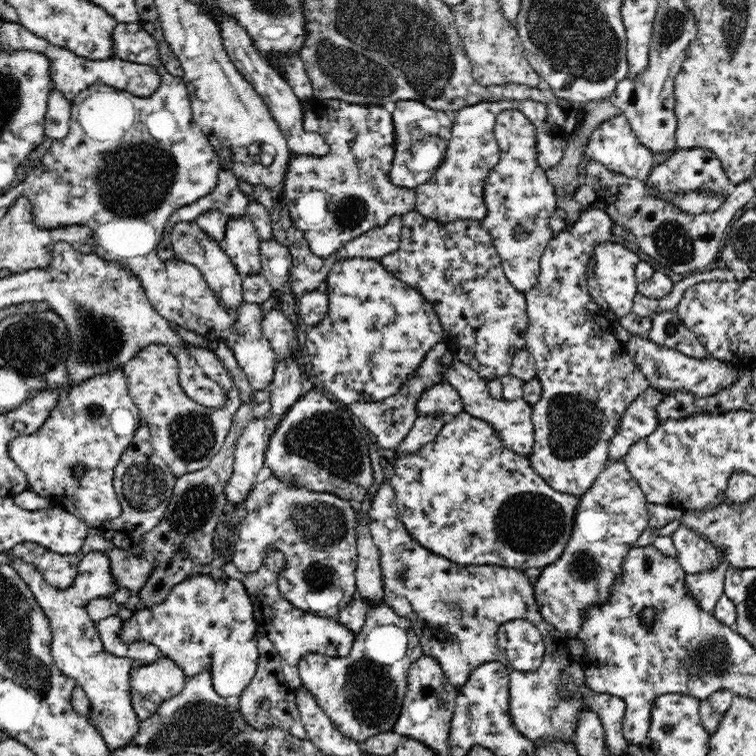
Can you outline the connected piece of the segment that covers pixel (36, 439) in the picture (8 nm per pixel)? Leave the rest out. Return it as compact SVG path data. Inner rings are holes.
M122 368L91 376L77 385L59 401L34 434L10 440L7 458L25 472L30 492L51 500L89 527L98 528L122 514L113 487L114 469L142 418L130 397ZM78 463L84 467L80 478L71 469Z

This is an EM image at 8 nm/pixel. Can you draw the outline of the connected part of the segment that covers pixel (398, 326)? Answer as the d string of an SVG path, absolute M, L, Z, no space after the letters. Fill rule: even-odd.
M344 258L333 264L326 282L329 307L326 318L306 332L310 364L326 393L346 405L378 402L394 396L435 344L445 340L445 332L432 305L415 288L398 280L382 263L370 258Z

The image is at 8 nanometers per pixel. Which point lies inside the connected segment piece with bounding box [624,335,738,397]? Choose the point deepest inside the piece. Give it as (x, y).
(667, 369)

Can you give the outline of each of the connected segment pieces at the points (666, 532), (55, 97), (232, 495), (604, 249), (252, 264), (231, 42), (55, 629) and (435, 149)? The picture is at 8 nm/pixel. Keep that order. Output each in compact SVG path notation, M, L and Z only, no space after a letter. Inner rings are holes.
M648 504L650 522L638 540L632 544L634 547L652 545L658 536L671 536L681 525L682 510L666 505Z
M56 88L50 92L45 117L46 139L63 140L69 132L71 101Z
M254 418L237 440L234 453L233 473L225 484L225 495L231 506L238 506L247 499L256 476L265 463L266 419Z
M612 241L599 242L595 247L595 278L601 296L615 314L616 321L630 314L637 294L636 266L641 262L634 252Z
M248 215L227 219L222 248L242 277L261 272L260 242L258 231Z
M218 13L215 16L215 22L222 37L223 47L226 49L230 60L264 99L274 121L278 123L280 131L286 136L288 149L290 149L293 155L300 156L300 154L306 154L307 156L322 158L322 156L330 154L330 146L322 135L317 132L304 131L304 108L301 105L302 101L294 94L294 91L283 79L283 76L272 67L269 60L260 54L258 48L254 47L254 41L250 37L250 33L246 32L246 29L234 17L222 15L222 13Z
M104 552L86 553L80 561L74 582L65 589L58 589L54 585L48 584L48 581L42 576L41 572L38 572L34 566L24 562L21 558L11 556L10 565L16 569L16 573L30 587L30 591L34 594L35 600L49 619L53 639L51 643L52 657L58 669L65 676L73 678L77 682L77 685L82 686L84 692L86 692L86 696L88 696L88 700L91 702L91 710L87 716L90 718L90 722L94 724L94 729L98 730L98 733L102 735L102 741L106 743L110 751L125 747L126 744L134 740L134 736L138 734L140 726L140 720L135 715L136 711L131 703L132 688L129 685L129 678L134 661L130 658L122 659L116 657L104 648L97 626L90 619L90 615L87 612L87 605L90 600L96 597L114 596L118 592L118 587L120 587L112 578L109 554Z
M398 100L394 112L394 160L389 173L392 184L415 190L430 181L436 168L445 160L449 148L453 123L443 111L434 109L417 100Z

